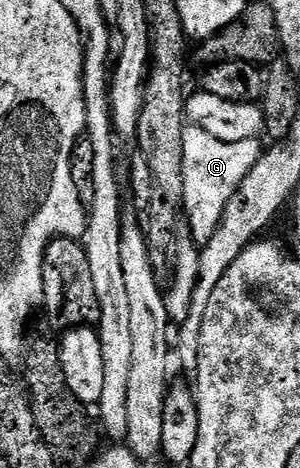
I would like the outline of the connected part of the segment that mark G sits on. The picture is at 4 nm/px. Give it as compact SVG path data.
M188 125L185 126L182 137L182 177L184 178L184 211L190 213L195 207L213 207L212 216L208 223L196 223L192 227L192 239L197 245L210 241L223 217L230 197L242 185L254 165L262 154L260 139L250 141L218 141L218 137L210 137L202 129Z

